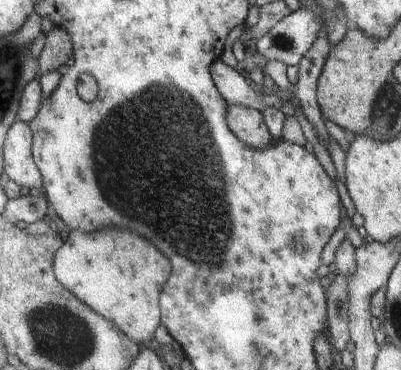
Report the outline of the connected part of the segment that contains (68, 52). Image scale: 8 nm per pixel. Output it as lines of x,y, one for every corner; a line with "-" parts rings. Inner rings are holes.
54,23
45,37
45,45
38,57
40,75
54,72
59,67
70,64
73,57
74,43
70,33
62,27
61,23

